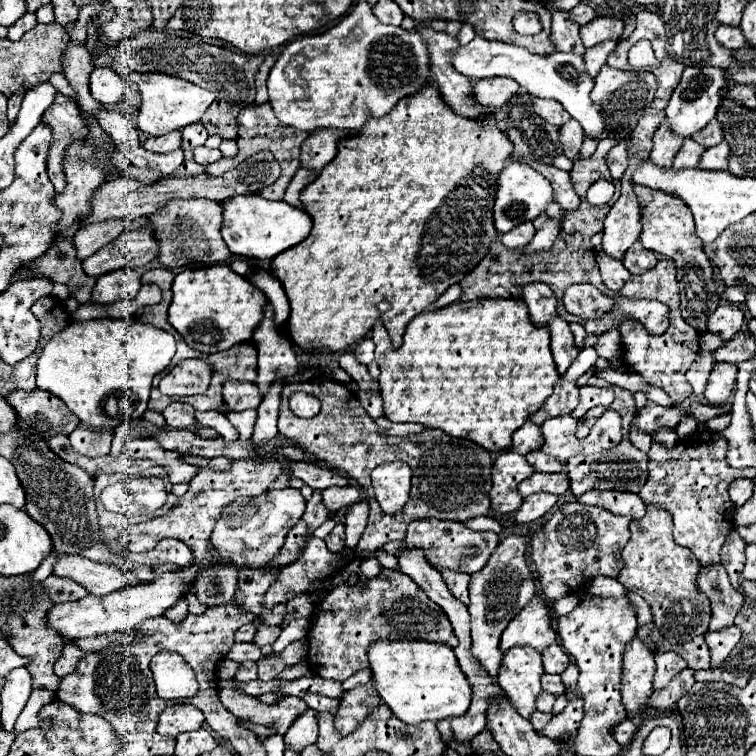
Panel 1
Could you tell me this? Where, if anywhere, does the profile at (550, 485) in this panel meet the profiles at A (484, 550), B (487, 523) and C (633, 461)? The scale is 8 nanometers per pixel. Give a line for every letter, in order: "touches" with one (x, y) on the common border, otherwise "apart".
A: apart
B: apart
C: touches (568, 478)

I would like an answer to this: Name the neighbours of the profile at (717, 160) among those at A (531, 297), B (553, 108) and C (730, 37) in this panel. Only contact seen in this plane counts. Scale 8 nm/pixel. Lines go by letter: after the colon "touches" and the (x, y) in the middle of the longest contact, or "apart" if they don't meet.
A: apart
B: apart
C: apart

